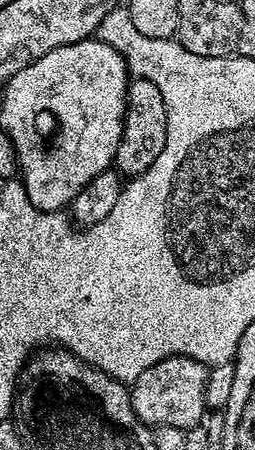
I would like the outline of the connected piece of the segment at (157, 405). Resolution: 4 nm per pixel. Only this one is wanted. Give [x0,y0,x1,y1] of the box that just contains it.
[130,358,209,430]

